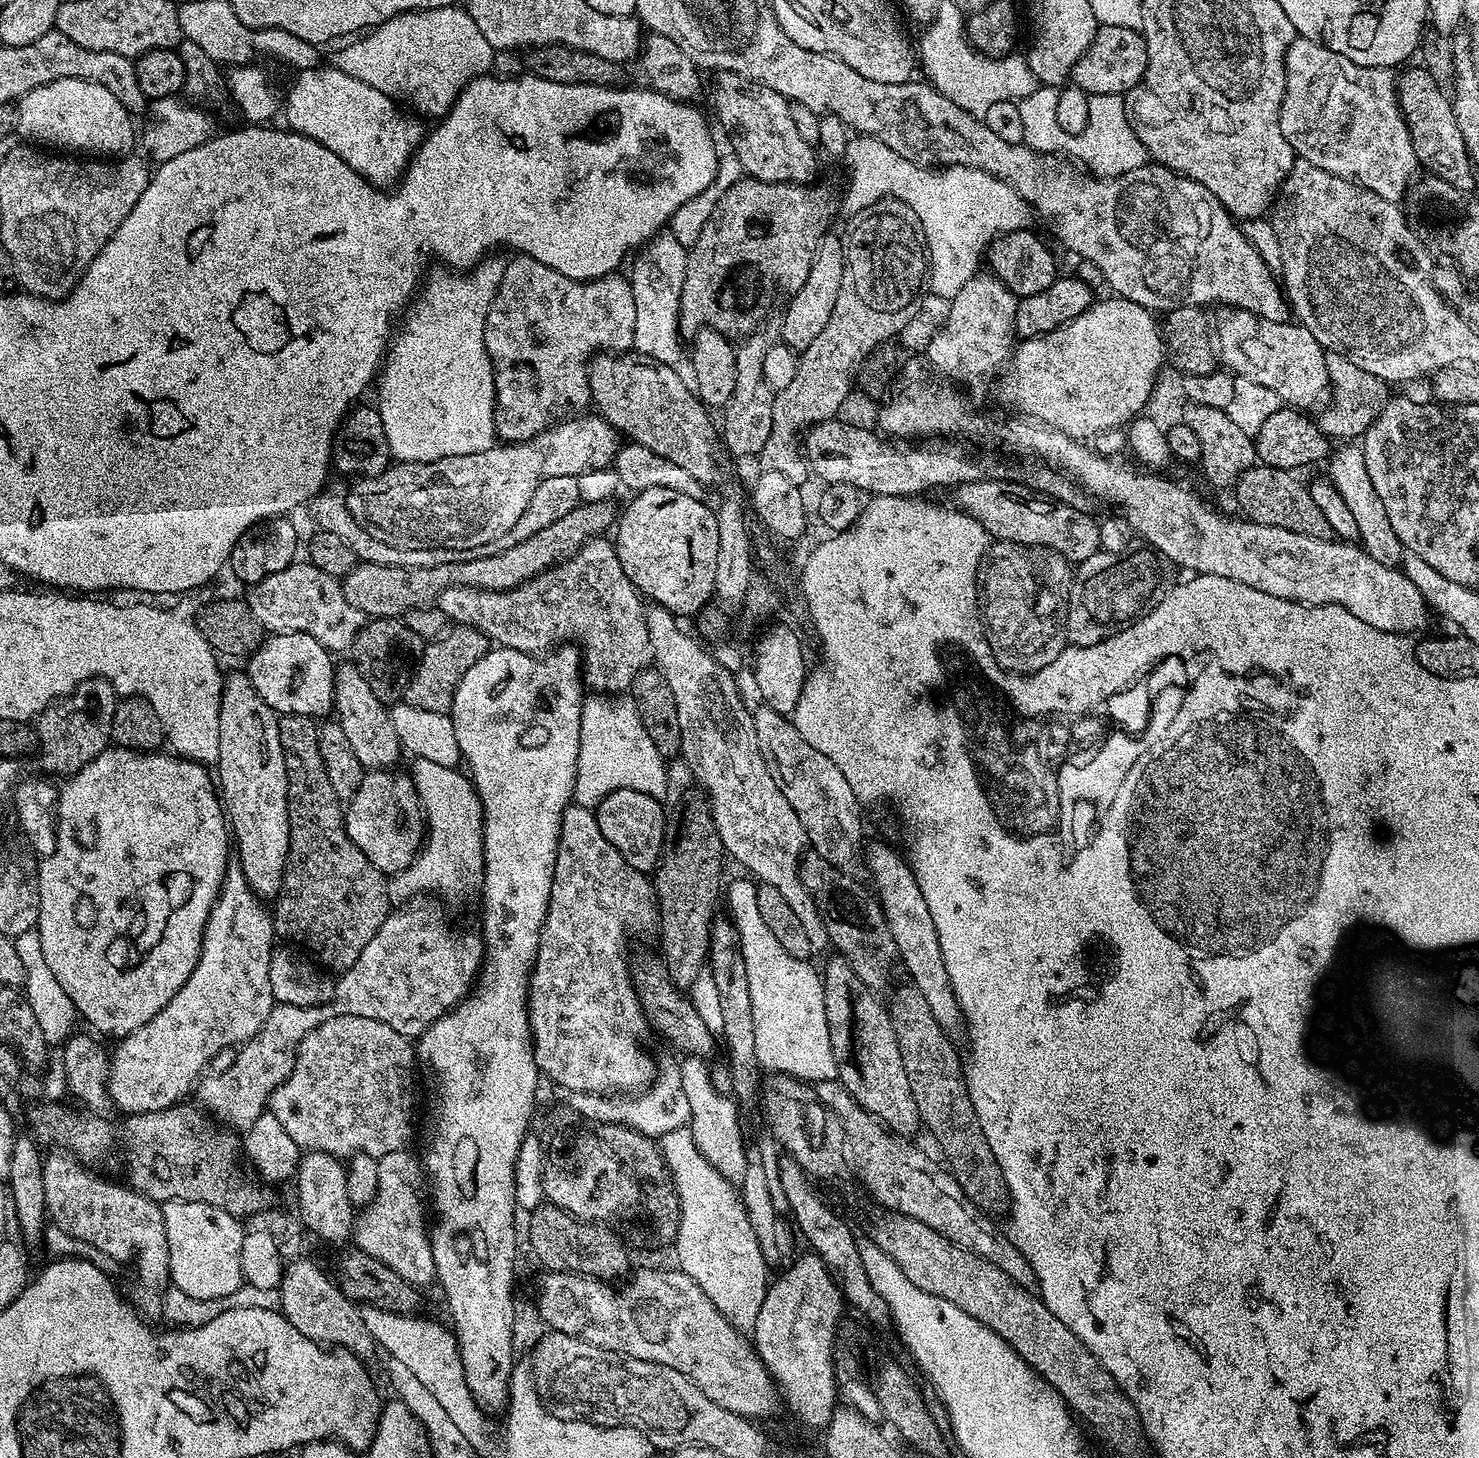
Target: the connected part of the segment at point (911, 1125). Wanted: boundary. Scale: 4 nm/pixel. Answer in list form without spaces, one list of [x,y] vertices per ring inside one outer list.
[[[833,955],[833,960],[825,968],[822,968],[822,979],[825,989],[849,988],[852,991],[852,1040],[856,1043],[856,1068],[860,1071],[860,1080],[849,1083],[849,1094],[872,1116],[877,1117],[881,1124],[897,1136],[912,1138],[916,1128],[921,1127],[918,1106],[914,1106],[914,1094],[910,1094],[910,1082],[906,1078],[906,1066],[902,1066],[902,1054],[898,1050],[898,1038],[894,1034],[894,1022],[889,1014],[885,1001],[880,1001],[875,991],[865,988],[864,983],[854,974],[854,970],[848,965],[843,956]]]

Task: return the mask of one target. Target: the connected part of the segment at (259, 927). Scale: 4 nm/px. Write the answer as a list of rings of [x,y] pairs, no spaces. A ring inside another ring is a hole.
[[[232,866],[229,867],[228,871],[224,873],[224,885],[220,887],[220,896],[216,900],[216,905],[212,908],[212,913],[210,914],[210,918],[208,919],[208,926],[204,930],[204,941],[202,942],[202,946],[200,947],[200,961],[197,962],[197,964],[194,966],[194,970],[190,974],[190,978],[186,978],[186,982],[182,986],[182,990],[178,990],[178,994],[174,994],[174,998],[170,1003],[168,1003],[166,1006],[162,1006],[162,1010],[158,1010],[158,1014],[154,1014],[154,1018],[150,1022],[146,1022],[146,1026],[138,1026],[138,1030],[134,1030],[129,1034],[129,1036],[123,1037],[119,1041],[120,1044],[116,1048],[116,1053],[113,1051],[110,1056],[110,1063],[108,1065],[108,1083],[106,1085],[106,1096],[107,1099],[112,1099],[114,1103],[117,1104],[118,1107],[121,1108],[121,1113],[124,1114],[139,1114],[141,1112],[153,1112],[154,1110],[162,1110],[163,1108],[170,1108],[173,1107],[181,1101],[185,1099],[184,1096],[193,1091],[197,1087],[198,1081],[201,1079],[202,1073],[205,1071],[203,1070],[204,1067],[207,1066],[208,1063],[211,1062],[212,1059],[215,1058],[216,1055],[219,1054],[220,1051],[223,1050],[223,1048],[232,1048],[235,1049],[237,1046],[241,1044],[245,1044],[246,1041],[248,1041],[250,1038],[254,1038],[254,1034],[258,1034],[258,1030],[262,1030],[262,1022],[266,1022],[266,1018],[270,1018],[270,1014],[272,1013],[273,1007],[274,1007],[274,1001],[272,999],[272,991],[270,990],[270,958],[272,957],[273,951],[274,951],[274,943],[272,944],[272,940],[274,941],[274,931],[273,931],[273,913],[271,911],[268,912],[266,909],[265,901],[261,900],[259,896],[257,896],[256,891],[252,889],[251,886],[246,882],[246,878],[242,874],[242,870],[239,868],[239,866]]]

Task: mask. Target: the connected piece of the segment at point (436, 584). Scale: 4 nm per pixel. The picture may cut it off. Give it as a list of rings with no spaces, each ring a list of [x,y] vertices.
[[[592,500],[589,504],[587,502],[577,504],[574,510],[570,510],[570,514],[562,514],[562,518],[558,518],[558,522],[546,526],[546,530],[538,530],[538,534],[530,534],[530,538],[526,538],[526,542],[522,542],[518,546],[510,546],[510,550],[502,550],[502,554],[494,554],[486,558],[476,556],[472,560],[458,558],[449,564],[432,562],[422,568],[378,566],[377,564],[360,562],[357,563],[354,570],[350,570],[348,576],[343,577],[346,602],[350,602],[350,606],[354,606],[354,610],[362,610],[365,617],[368,618],[400,618],[405,612],[431,605],[442,594],[442,590],[446,590],[450,586],[470,586],[471,588],[481,588],[487,592],[509,592],[511,588],[525,584],[530,578],[542,574],[547,568],[552,568],[556,564],[570,559],[587,540],[591,540],[593,537],[603,537],[607,533],[604,531],[608,527],[609,531],[617,523],[617,520],[618,508],[615,508],[610,501]]]

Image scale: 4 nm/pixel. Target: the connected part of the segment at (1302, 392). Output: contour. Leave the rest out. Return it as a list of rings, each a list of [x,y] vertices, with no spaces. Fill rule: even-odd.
[[[1225,307],[1220,321],[1214,324],[1214,340],[1218,345],[1218,360],[1233,377],[1257,383],[1278,394],[1281,405],[1301,410],[1319,409],[1327,405],[1330,400],[1330,385],[1326,370],[1326,350],[1318,342],[1310,330],[1306,330],[1299,322],[1285,322],[1284,320],[1267,320],[1244,308]]]

